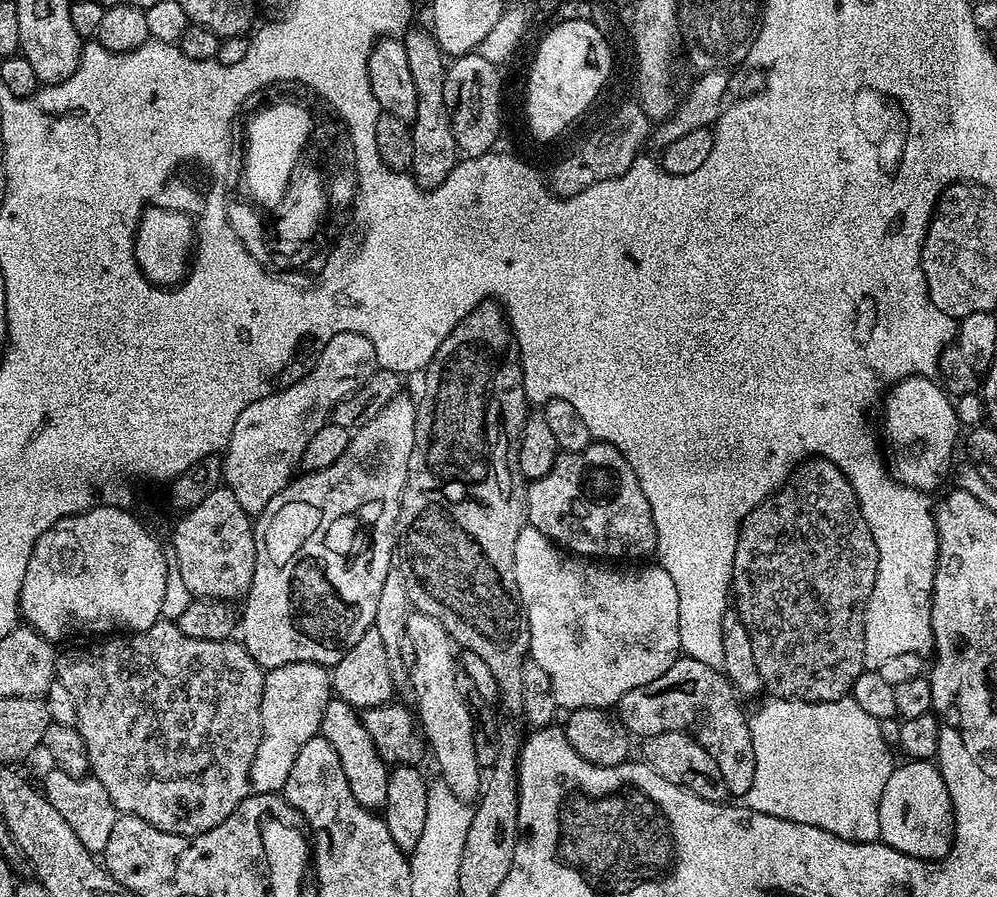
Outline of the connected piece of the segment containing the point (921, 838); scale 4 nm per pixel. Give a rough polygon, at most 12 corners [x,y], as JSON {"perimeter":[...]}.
{"perimeter":[[893,767],[878,806],[880,840],[942,860],[956,815],[939,767]]}

